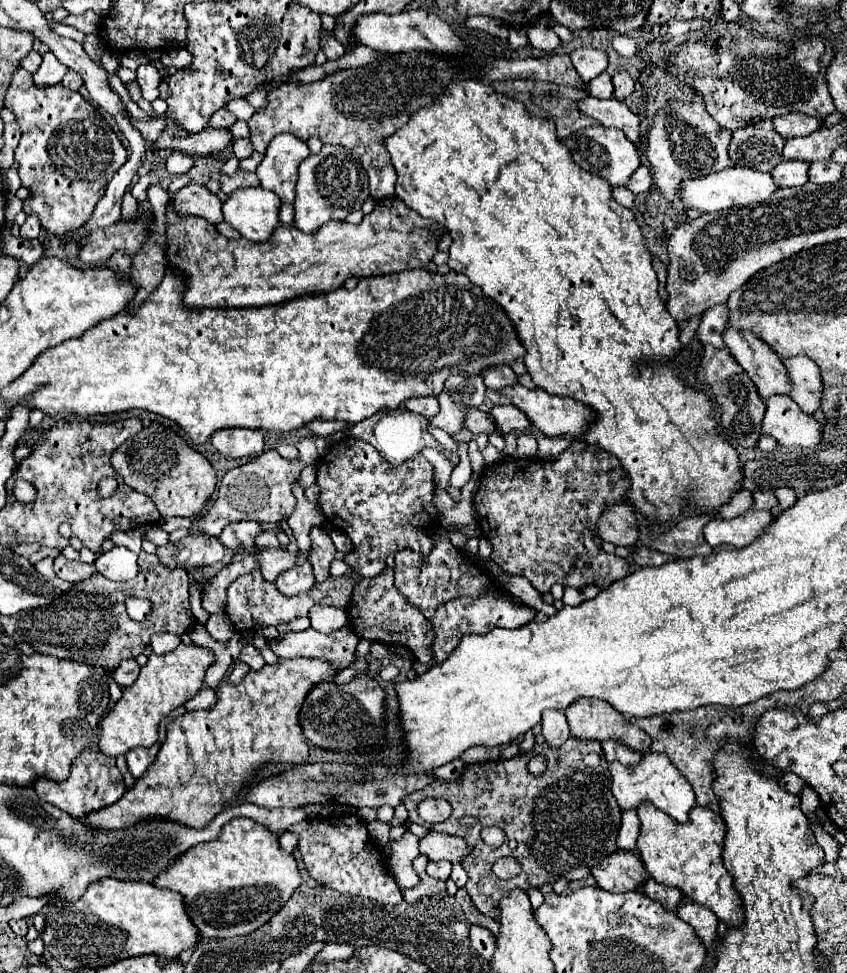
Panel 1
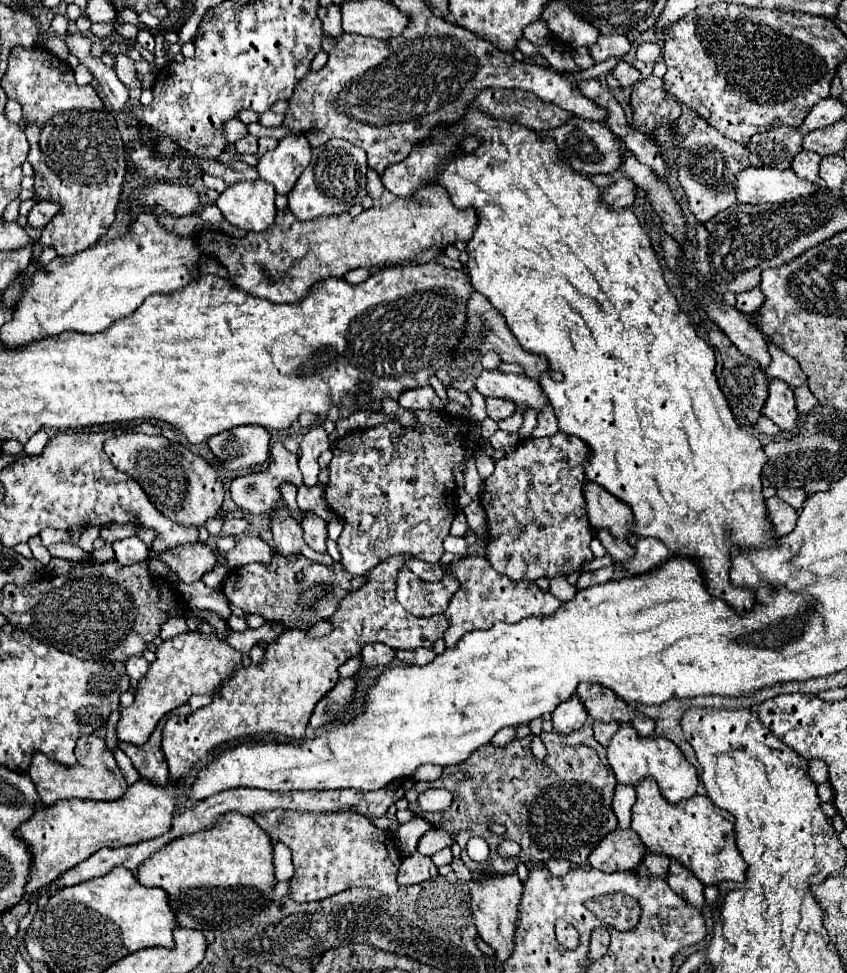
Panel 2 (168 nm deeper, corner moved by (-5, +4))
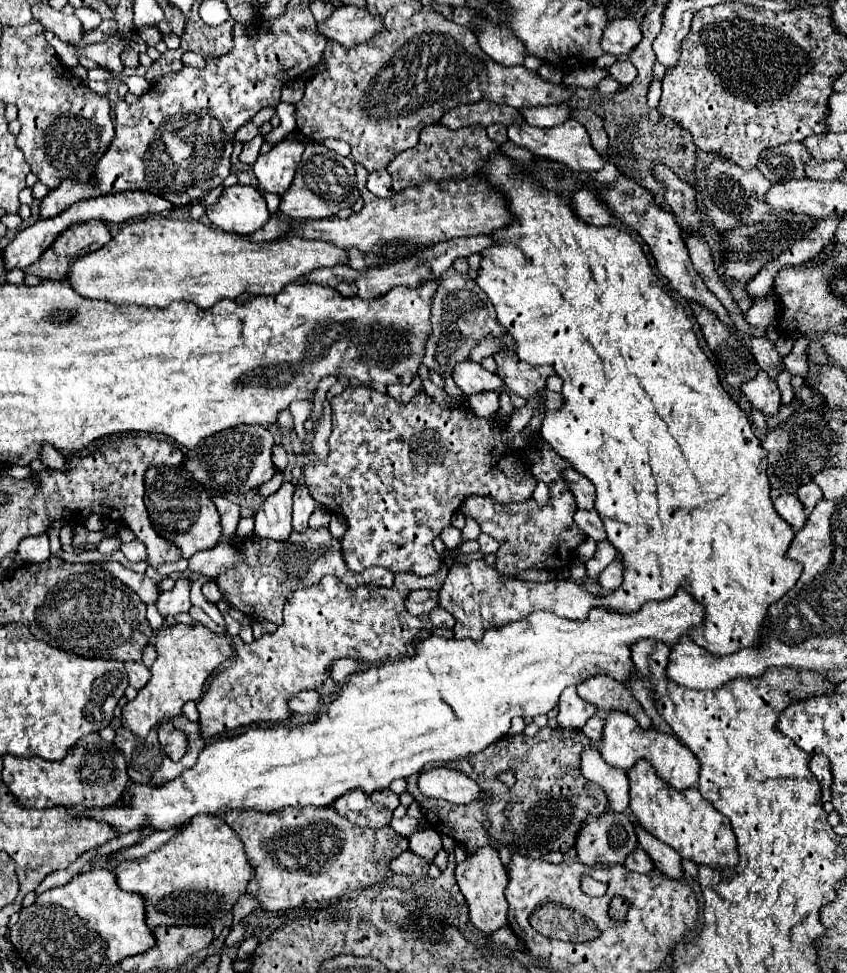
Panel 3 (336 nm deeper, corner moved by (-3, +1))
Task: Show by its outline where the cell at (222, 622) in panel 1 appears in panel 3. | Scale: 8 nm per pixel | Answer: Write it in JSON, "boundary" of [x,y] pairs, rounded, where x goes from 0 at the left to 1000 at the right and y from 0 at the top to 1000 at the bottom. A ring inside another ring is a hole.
{"boundary":[[[254,597],[240,601],[240,612],[242,612],[242,616],[247,620],[259,620],[259,616],[261,616],[261,607],[259,607],[259,603],[256,603]]]}

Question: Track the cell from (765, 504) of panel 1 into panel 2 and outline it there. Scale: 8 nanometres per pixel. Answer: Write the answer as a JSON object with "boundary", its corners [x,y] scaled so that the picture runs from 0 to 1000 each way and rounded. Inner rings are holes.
{"boundary":[[[920,502],[917,510],[922,510],[929,518],[934,518],[939,524],[948,522],[948,516],[953,514],[953,506],[948,502]]]}

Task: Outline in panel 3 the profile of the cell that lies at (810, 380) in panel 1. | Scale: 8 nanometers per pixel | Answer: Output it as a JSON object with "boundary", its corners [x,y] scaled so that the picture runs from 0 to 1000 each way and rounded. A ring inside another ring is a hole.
{"boundary":[[[887,346],[887,361],[896,377],[908,383],[910,390],[917,390],[924,381],[924,367],[920,365],[915,353],[910,353],[906,346]]]}

